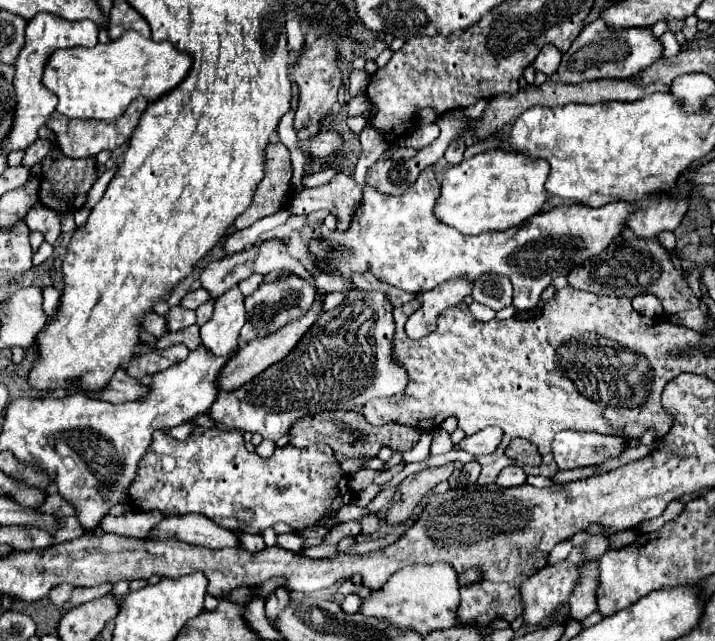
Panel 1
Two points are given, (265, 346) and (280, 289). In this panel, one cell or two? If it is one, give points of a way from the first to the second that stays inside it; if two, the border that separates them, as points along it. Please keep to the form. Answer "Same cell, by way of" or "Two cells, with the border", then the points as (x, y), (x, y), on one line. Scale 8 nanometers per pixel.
Two cells, with the border (242, 343), (250, 342), (259, 336), (272, 334), (282, 327), (288, 326), (288, 323), (293, 322), (293, 320), (302, 317)

